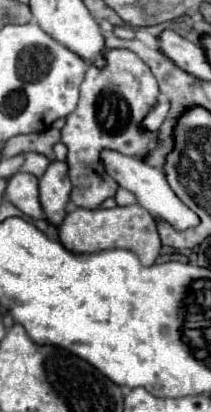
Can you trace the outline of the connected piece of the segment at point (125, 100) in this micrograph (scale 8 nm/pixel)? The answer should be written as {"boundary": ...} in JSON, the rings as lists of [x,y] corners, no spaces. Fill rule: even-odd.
{"boundary":[[[109,50],[107,66],[97,70],[89,66],[87,76],[81,84],[81,98],[75,108],[67,116],[67,122],[61,130],[61,142],[69,148],[67,164],[69,176],[73,182],[71,202],[79,208],[99,208],[107,198],[113,198],[119,184],[105,172],[101,162],[103,150],[117,150],[125,156],[133,156],[145,160],[151,152],[151,144],[157,142],[159,134],[141,128],[143,118],[149,114],[153,106],[157,106],[159,84],[151,74],[149,66],[129,50]],[[97,158],[99,158],[99,178],[97,178]]]}

